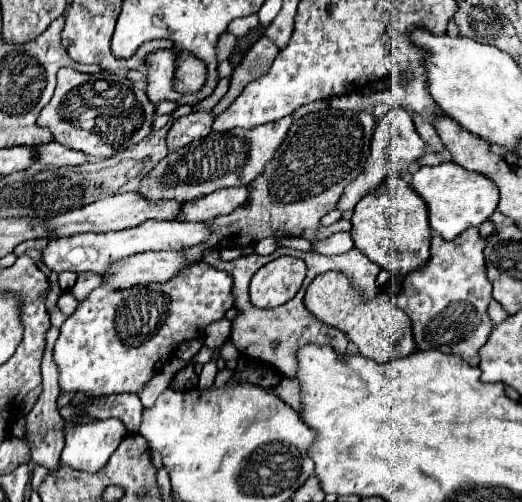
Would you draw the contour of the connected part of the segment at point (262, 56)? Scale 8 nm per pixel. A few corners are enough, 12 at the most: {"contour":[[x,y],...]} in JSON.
{"contour":[[261,37],[233,71],[231,87],[213,107],[221,115],[243,87],[267,73],[279,47]]}

